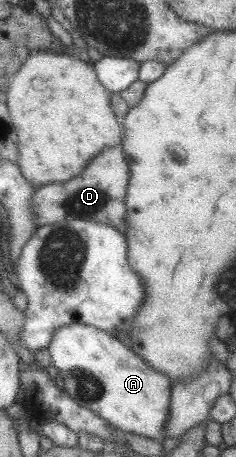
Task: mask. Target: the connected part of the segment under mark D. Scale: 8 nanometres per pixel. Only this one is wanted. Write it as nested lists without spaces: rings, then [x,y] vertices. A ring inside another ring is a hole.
[[[120,144],[103,149],[94,156],[85,168],[73,178],[63,182],[47,183],[37,186],[31,197],[30,205],[34,214],[36,228],[57,222],[57,220],[85,219],[105,223],[125,230],[125,186],[130,172]]]

